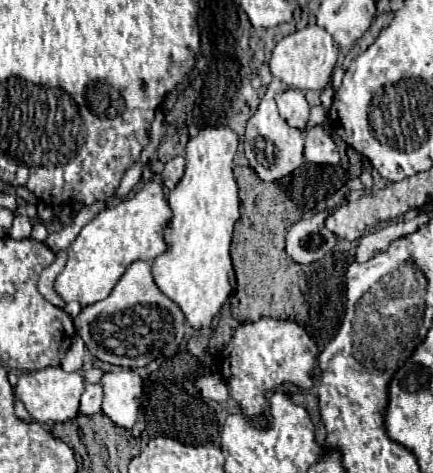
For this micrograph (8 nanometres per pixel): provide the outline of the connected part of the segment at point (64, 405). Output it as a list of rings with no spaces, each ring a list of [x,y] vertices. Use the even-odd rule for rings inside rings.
[[[44,368],[36,372],[28,372],[18,378],[18,384],[14,386],[16,398],[26,406],[28,414],[40,422],[40,424],[56,424],[72,420],[78,414],[80,394],[84,388],[84,378],[80,372],[64,372],[62,368]]]

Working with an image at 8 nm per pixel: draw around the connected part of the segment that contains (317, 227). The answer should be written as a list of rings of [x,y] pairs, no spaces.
[[[318,212],[312,218],[302,218],[286,234],[286,252],[294,262],[310,264],[324,258],[336,244],[336,236],[326,230],[326,212]]]

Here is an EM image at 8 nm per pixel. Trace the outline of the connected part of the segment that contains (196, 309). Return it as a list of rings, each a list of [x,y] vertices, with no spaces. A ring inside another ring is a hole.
[[[228,124],[202,126],[200,132],[186,144],[186,170],[176,188],[168,194],[168,206],[172,210],[172,220],[164,226],[164,238],[168,250],[152,262],[152,274],[158,288],[174,300],[184,312],[192,328],[202,328],[212,322],[220,312],[222,304],[228,300],[236,286],[232,262],[230,262],[230,240],[238,220],[238,184],[232,176],[232,160],[238,150],[238,134]]]

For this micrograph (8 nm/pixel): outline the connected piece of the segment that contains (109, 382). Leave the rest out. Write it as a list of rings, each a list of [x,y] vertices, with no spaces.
[[[134,370],[108,372],[102,376],[100,386],[104,388],[102,412],[122,428],[132,428],[140,408],[142,380]]]

